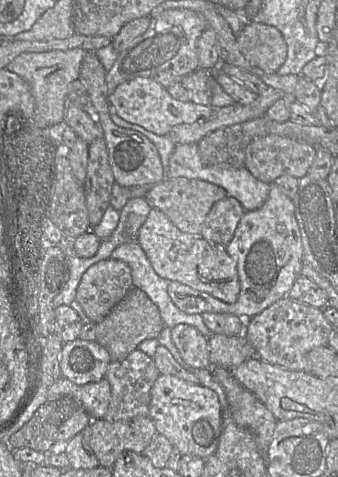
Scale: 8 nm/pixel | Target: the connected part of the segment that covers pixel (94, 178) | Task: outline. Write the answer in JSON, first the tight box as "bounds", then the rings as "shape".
{"bounds":[84,137,114,229],"shape":[[[99,137],[88,145],[87,173],[84,181],[90,229],[100,223],[110,205],[109,200],[114,183],[106,144],[103,137]]]}

